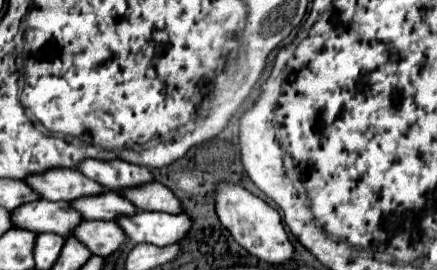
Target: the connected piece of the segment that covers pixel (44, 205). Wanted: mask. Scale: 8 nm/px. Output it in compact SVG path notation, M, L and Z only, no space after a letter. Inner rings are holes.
M36 200L26 204L24 208L16 208L16 226L28 228L32 232L54 232L64 238L72 236L76 224L84 218L78 210L72 208L70 202L50 202L50 200Z

